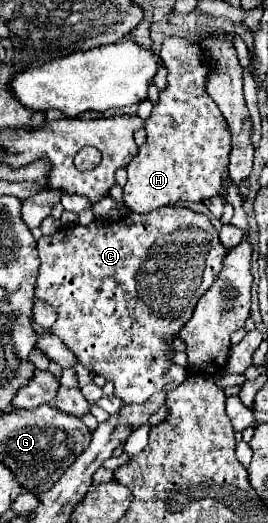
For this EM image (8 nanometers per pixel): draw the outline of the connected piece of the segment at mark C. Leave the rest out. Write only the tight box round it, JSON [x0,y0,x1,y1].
[36,206,226,404]

